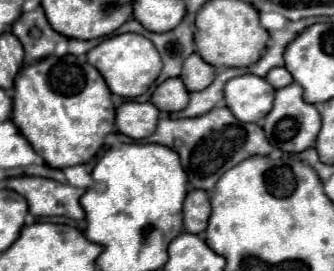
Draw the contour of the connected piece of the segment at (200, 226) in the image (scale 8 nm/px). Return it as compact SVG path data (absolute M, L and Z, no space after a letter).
M190 190L184 200L184 230L204 234L210 218L210 198L204 190Z

